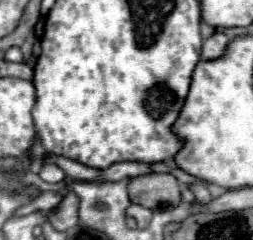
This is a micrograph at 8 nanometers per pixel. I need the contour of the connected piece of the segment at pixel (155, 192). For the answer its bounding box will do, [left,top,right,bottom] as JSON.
[130,173,180,209]

